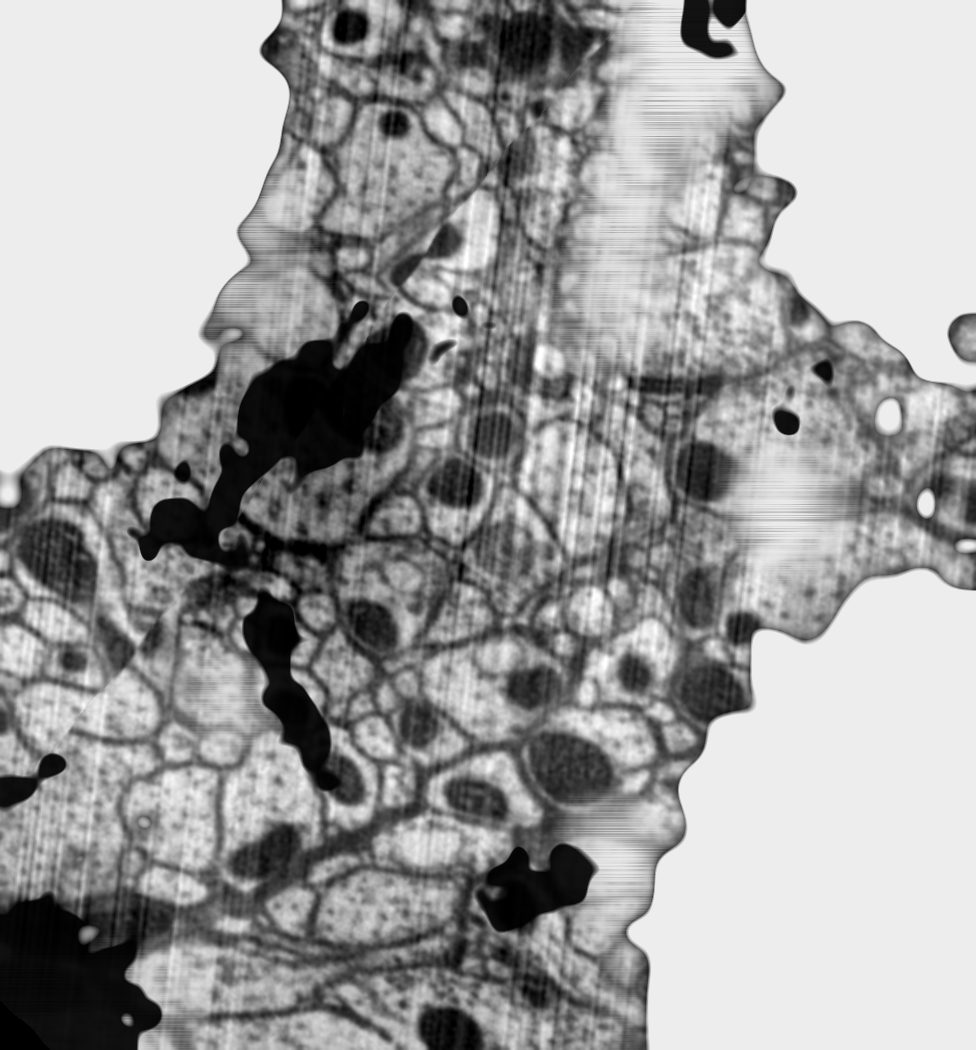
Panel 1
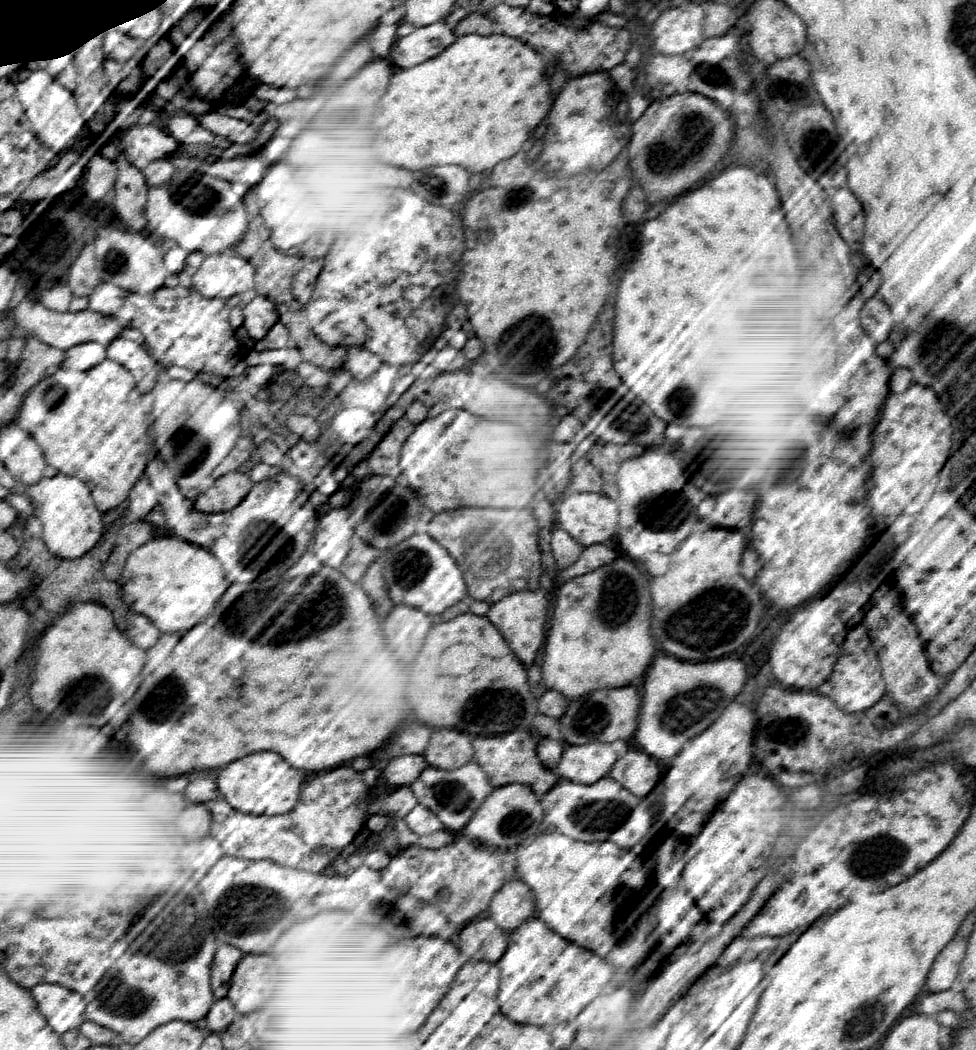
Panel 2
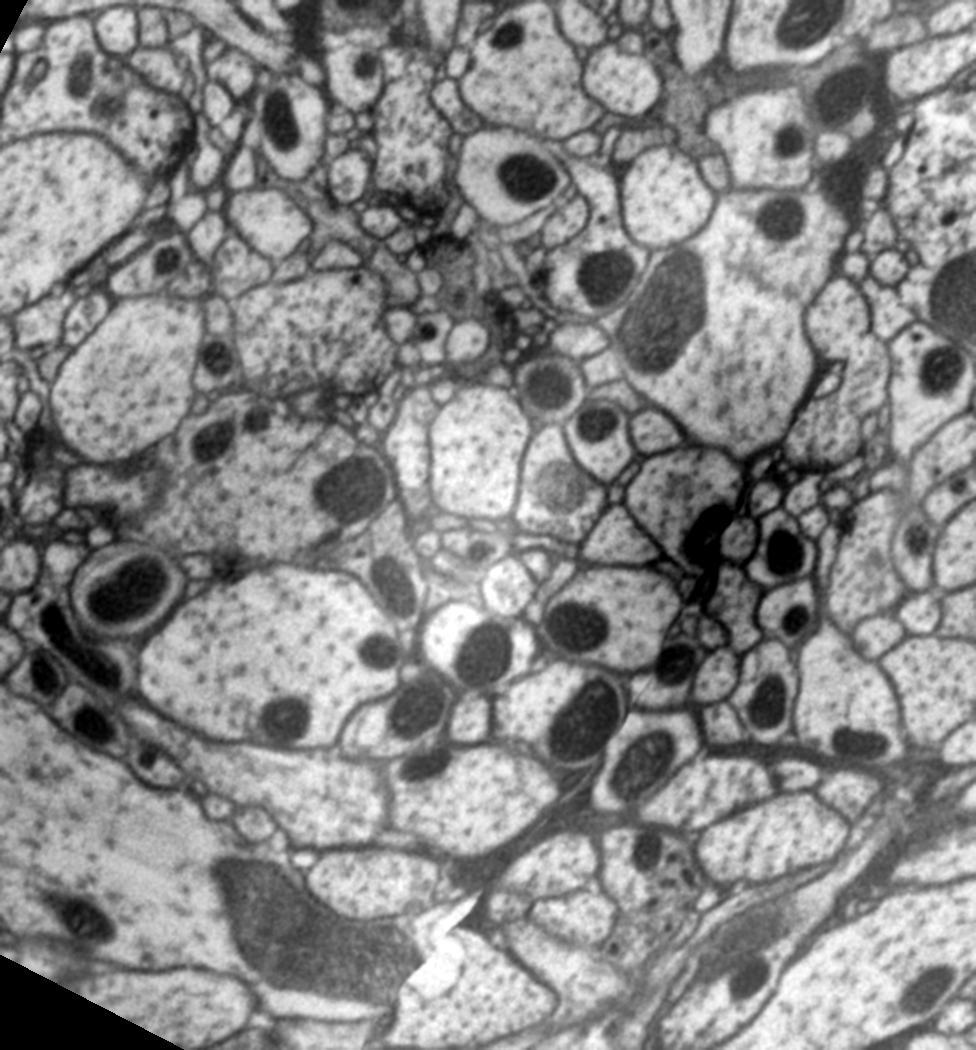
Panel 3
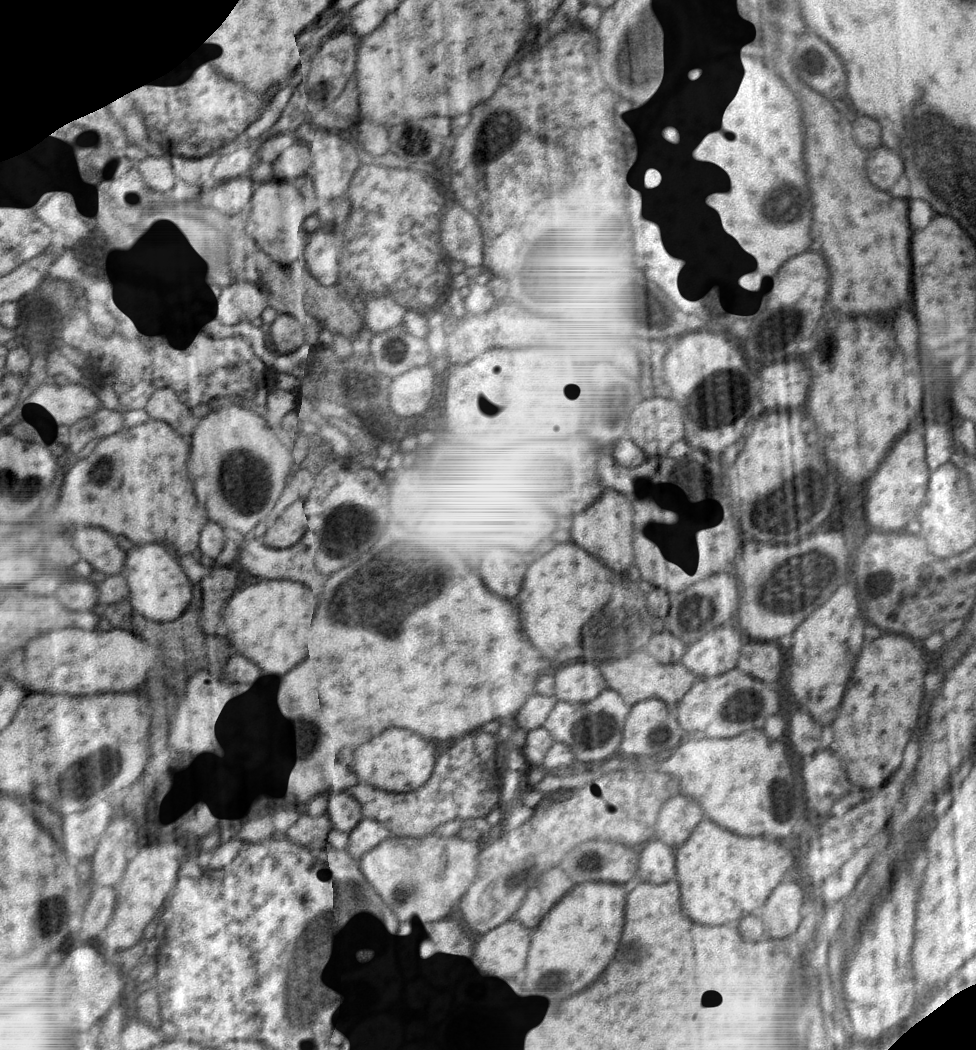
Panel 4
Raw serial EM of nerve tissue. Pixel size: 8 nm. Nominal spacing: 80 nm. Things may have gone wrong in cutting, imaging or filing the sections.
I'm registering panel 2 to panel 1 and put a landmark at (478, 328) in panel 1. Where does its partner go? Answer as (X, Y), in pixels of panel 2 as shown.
(284, 467)

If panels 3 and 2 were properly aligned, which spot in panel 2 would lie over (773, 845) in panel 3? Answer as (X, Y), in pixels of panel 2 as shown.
(744, 852)

